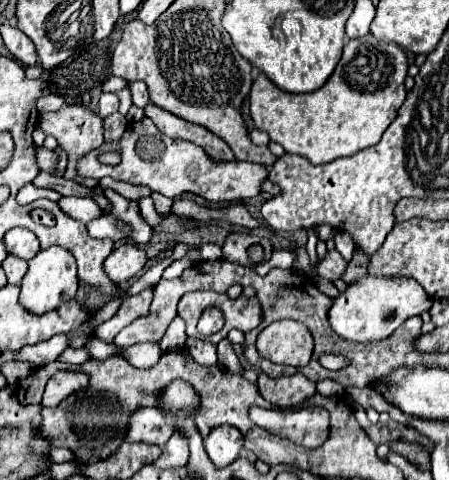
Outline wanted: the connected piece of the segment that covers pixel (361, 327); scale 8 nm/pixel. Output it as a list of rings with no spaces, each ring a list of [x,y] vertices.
[[[366,276],[350,284],[346,292],[334,298],[334,304],[328,312],[332,330],[352,342],[378,342],[388,338],[406,318],[430,310],[432,298],[414,282],[414,278],[382,278]]]

